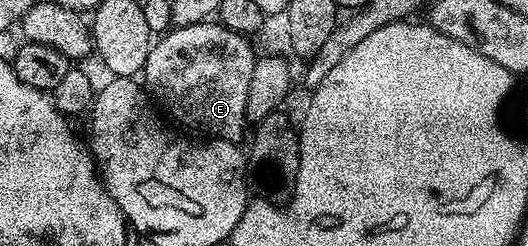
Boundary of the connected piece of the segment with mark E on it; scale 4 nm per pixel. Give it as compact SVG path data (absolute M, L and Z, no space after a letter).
M217 20L174 26L151 45L144 71L145 89L157 101L158 98L162 101L163 108L179 122L179 127L187 126L182 128L190 132L203 130L203 135L222 138L226 142L241 143L246 126L248 130L248 84L252 80L252 68L256 61L256 53L254 54L250 47L250 42L247 35L232 32Z

